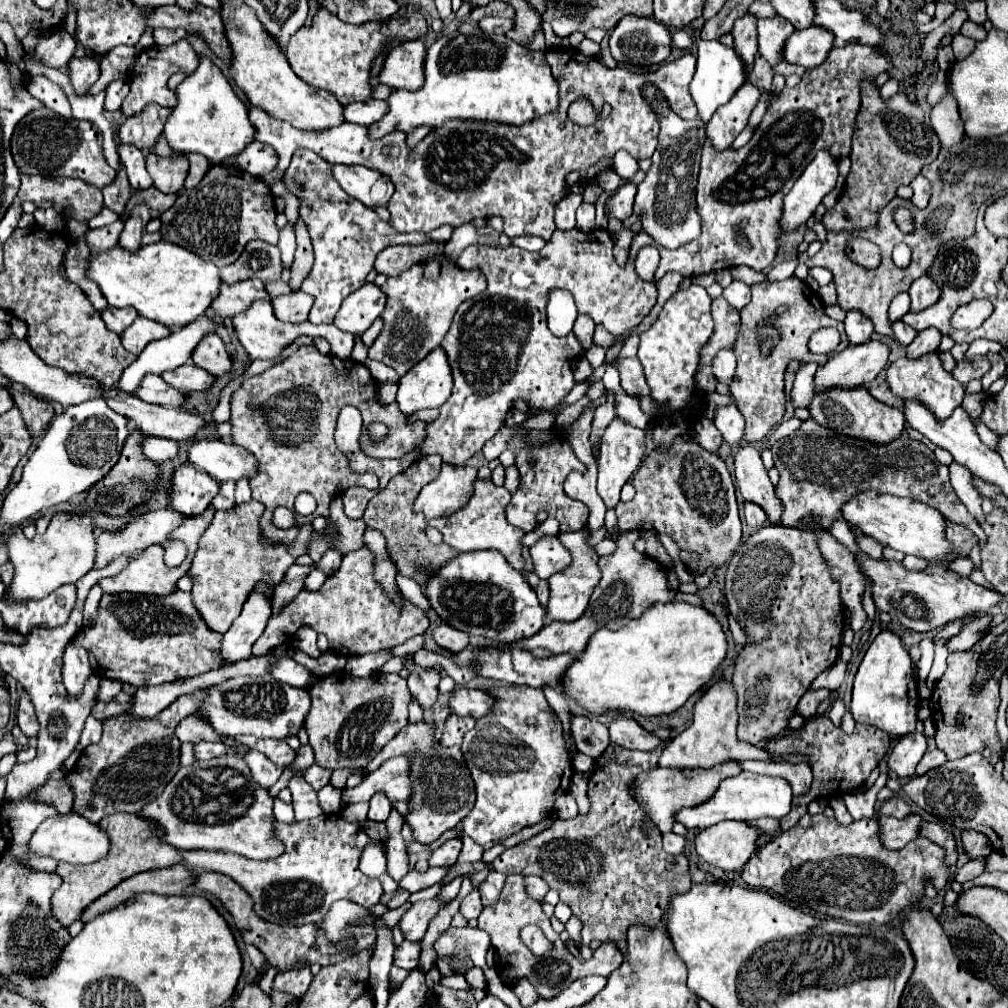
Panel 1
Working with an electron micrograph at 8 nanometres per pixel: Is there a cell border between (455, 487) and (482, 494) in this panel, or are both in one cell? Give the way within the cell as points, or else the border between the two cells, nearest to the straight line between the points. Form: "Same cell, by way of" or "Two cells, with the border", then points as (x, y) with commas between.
Two cells, with the border (428, 525), (436, 518), (452, 515), (457, 509), (460, 509), (468, 501), (472, 486), (478, 476)

